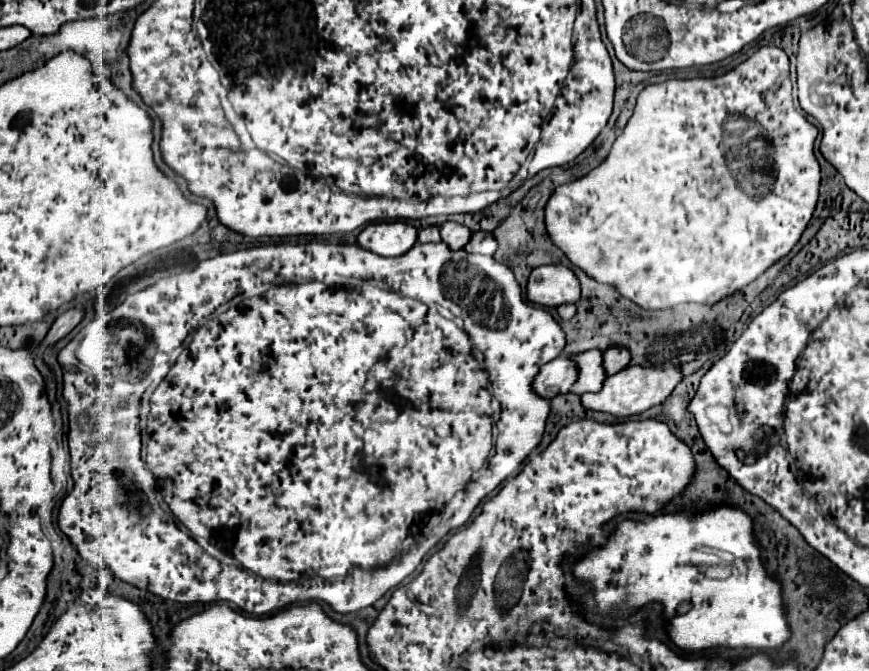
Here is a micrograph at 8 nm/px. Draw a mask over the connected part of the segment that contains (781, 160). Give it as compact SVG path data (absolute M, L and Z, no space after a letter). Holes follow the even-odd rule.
M762 46L748 60L740 62L736 68L732 68L730 72L716 76L716 78L666 80L666 82L658 82L658 84L646 84L646 88L640 92L640 96L636 100L636 108L634 108L632 118L628 120L622 134L616 138L612 152L606 156L606 160L600 166L596 166L592 172L588 172L586 176L570 182L570 184L558 186L552 192L552 196L546 204L546 218L544 218L548 236L552 238L552 242L568 256L568 260L574 266L582 268L590 278L594 278L600 284L614 286L620 296L632 300L634 304L638 304L644 310L666 310L666 308L674 308L676 304L684 304L684 302L716 304L716 302L740 292L750 282L754 282L772 264L776 264L782 256L786 256L796 246L796 242L800 240L802 232L806 230L806 226L812 218L812 212L816 208L816 202L818 202L820 164L812 152L818 130L800 112L796 112L796 108L792 104L792 96L790 96L792 84L790 84L788 70L790 70L790 60L782 48ZM750 124L754 124L754 132L748 134L750 144L742 146L736 140L730 146L730 136L740 136L740 132L748 132L748 128L752 128Z

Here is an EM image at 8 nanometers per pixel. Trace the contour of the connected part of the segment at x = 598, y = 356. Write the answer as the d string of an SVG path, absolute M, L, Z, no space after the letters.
M586 350L580 354L572 354L572 362L578 368L578 380L574 382L574 394L598 392L602 388L602 380L606 372L602 372L602 352L600 350Z

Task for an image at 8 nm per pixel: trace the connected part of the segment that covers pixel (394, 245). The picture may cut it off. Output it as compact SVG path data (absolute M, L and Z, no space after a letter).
M374 222L358 234L358 246L378 256L402 256L418 238L418 230L406 222Z

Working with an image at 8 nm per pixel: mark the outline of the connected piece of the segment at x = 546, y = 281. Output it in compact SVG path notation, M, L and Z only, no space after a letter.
M538 266L532 270L526 286L526 298L540 306L560 306L578 302L580 284L566 266Z

